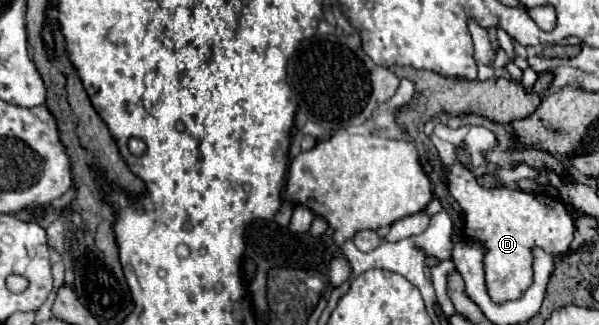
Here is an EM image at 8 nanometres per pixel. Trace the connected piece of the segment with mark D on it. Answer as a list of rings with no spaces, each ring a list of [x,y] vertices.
[[[454,164],[446,176],[448,190],[464,212],[464,232],[468,240],[484,248],[486,288],[496,304],[518,300],[532,284],[532,244],[540,244],[552,256],[560,256],[560,246],[570,246],[576,230],[572,210],[550,192],[524,192],[518,188],[484,188],[462,164]]]

